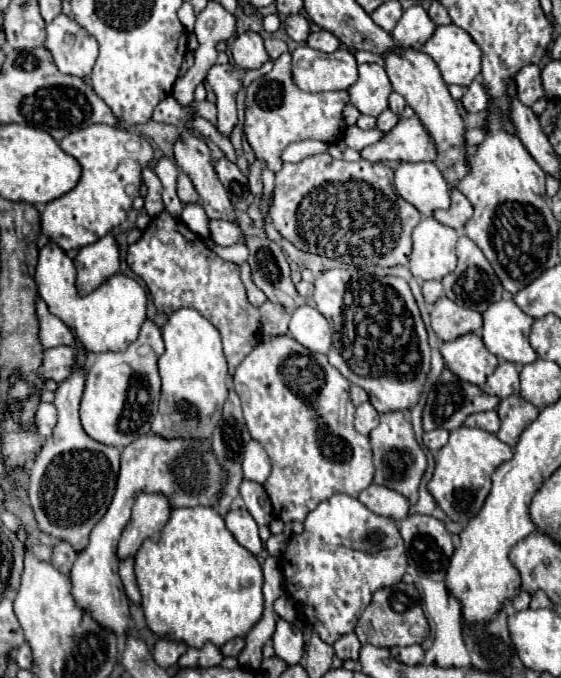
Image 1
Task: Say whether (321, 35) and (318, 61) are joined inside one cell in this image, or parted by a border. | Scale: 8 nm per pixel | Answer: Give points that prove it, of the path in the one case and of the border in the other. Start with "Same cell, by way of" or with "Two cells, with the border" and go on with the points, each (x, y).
Two cells, with the border (306, 43), (314, 50), (327, 53), (335, 52), (342, 46)

